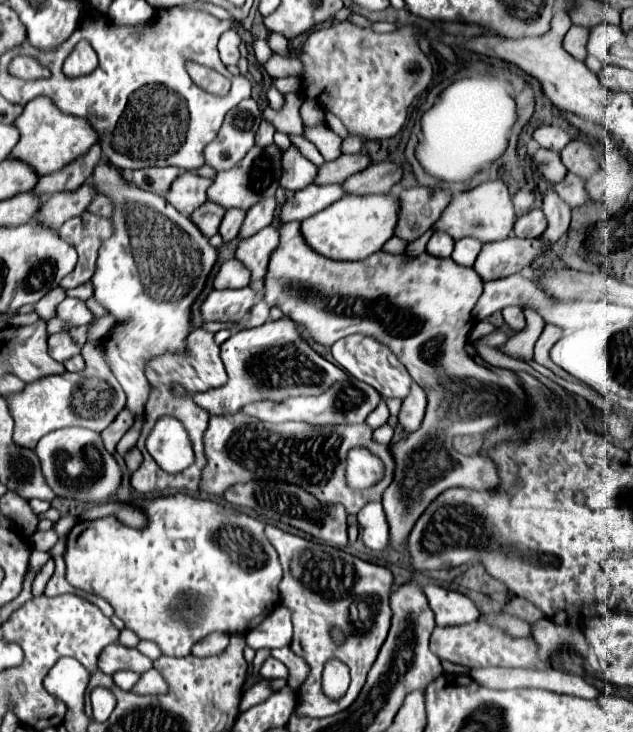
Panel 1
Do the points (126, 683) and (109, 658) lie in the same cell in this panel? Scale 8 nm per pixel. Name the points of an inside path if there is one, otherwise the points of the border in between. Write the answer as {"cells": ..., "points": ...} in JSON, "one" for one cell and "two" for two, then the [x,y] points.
{"cells":"two","points":[[112,676],[114,675],[114,673],[123,670],[133,671],[134,673],[141,674]]}

